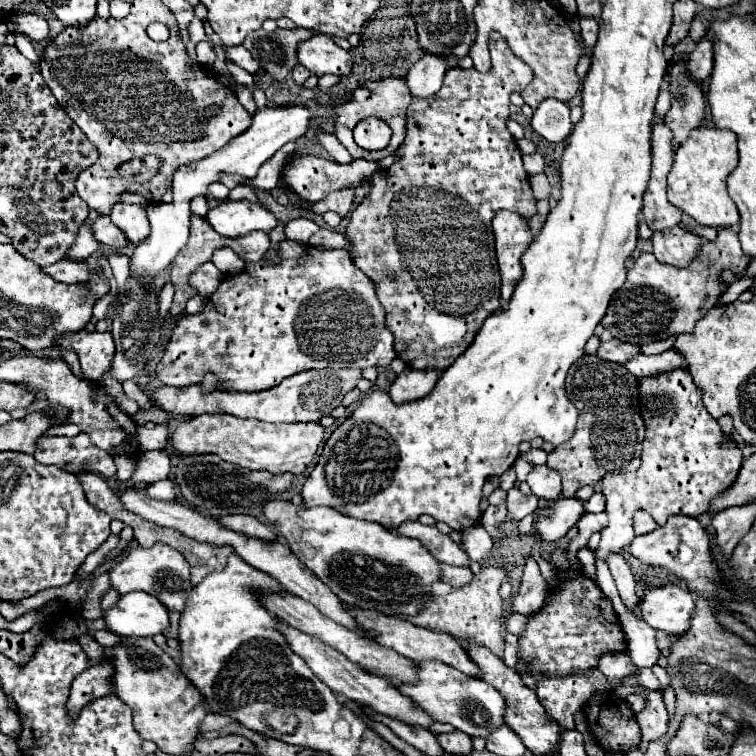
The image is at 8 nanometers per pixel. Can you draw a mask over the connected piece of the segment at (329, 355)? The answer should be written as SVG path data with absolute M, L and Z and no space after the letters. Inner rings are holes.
M284 240L282 242L282 258L284 258L282 264L270 264L266 260L260 260L256 264L248 262L242 272L224 278L220 288L208 298L208 302L212 302L212 326L208 326L208 334L200 334L200 326L196 326L196 322L192 322L192 318L196 318L196 316L184 314L178 320L176 330L174 330L174 334L172 334L168 346L166 346L166 352L164 352L162 360L158 362L158 368L156 368L156 376L162 384L182 388L182 386L192 386L192 384L202 382L202 378L206 374L214 374L218 384L224 390L230 390L230 392L260 392L260 390L270 390L270 388L278 386L284 378L288 378L292 374L312 370L312 368L320 370L320 368L368 368L368 366L388 368L390 366L390 362L396 358L396 352L394 352L394 336L384 324L384 314L386 312L384 312L382 304L378 302L374 282L368 276L364 276L352 264L350 254L346 250L322 250L322 248L314 248L314 246L308 246L308 244L298 244L298 242L292 242L292 240ZM208 350L212 350L212 362L204 362L204 354L208 354Z

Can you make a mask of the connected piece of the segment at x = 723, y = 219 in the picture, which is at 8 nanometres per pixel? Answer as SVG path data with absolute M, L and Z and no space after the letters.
M696 128L688 136L686 142L682 142L674 156L674 168L668 174L668 202L674 204L680 212L688 214L702 226L712 228L738 228L740 214L732 198L726 190L726 180L732 174L732 170L738 166L738 150L736 150L736 136L730 130L716 130L716 128Z

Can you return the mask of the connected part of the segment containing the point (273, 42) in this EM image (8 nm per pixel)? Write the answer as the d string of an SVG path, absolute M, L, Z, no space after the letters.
M258 30L248 34L242 46L250 50L254 60L260 62L260 66L274 76L278 82L286 80L286 74L298 64L296 58L296 46L302 40L308 40L314 32L310 30L276 30L276 32L266 32Z

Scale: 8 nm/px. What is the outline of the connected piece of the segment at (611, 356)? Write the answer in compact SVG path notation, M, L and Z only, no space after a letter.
M612 338L610 342L602 342L598 348L598 356L608 360L608 362L618 362L618 364L626 364L632 356L636 356L640 352L638 346L632 346L628 342L620 342L618 338Z

